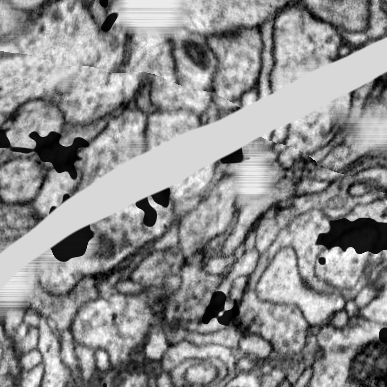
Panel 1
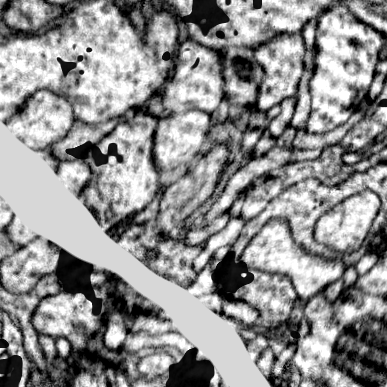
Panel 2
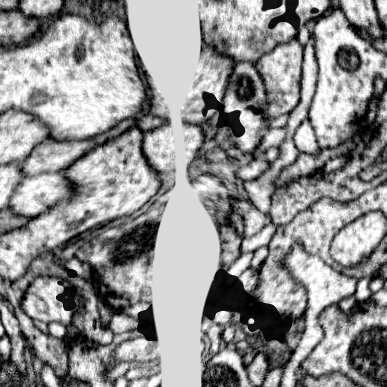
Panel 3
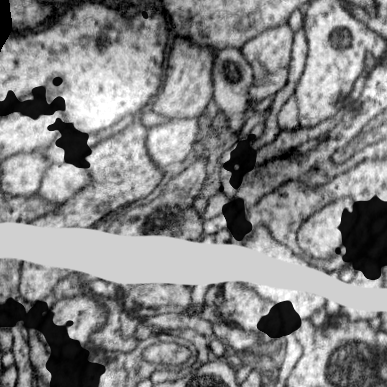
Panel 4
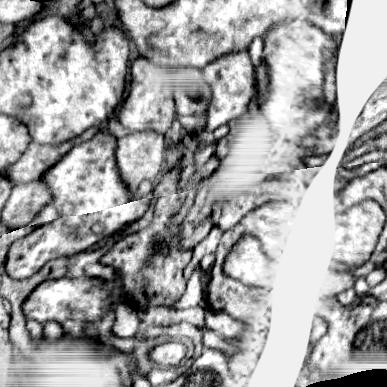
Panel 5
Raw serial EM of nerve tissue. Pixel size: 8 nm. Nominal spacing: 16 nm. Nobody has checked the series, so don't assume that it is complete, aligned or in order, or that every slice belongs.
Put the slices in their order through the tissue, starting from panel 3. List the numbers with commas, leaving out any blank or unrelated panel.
3, 4, 5, 2, 1

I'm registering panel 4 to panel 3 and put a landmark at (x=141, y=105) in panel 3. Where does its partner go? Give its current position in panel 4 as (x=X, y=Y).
(x=147, y=101)

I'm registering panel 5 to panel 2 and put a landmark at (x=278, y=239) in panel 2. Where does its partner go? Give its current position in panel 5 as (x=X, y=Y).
(x=251, y=254)

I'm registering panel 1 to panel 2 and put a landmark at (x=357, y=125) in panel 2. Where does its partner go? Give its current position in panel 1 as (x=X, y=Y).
(x=338, y=148)

